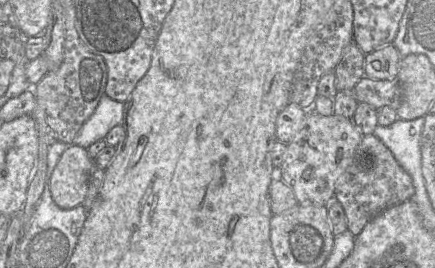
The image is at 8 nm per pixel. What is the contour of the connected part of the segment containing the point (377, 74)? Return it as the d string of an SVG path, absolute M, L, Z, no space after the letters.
M393 44L379 47L365 55L364 76L375 80L397 78L401 56Z

